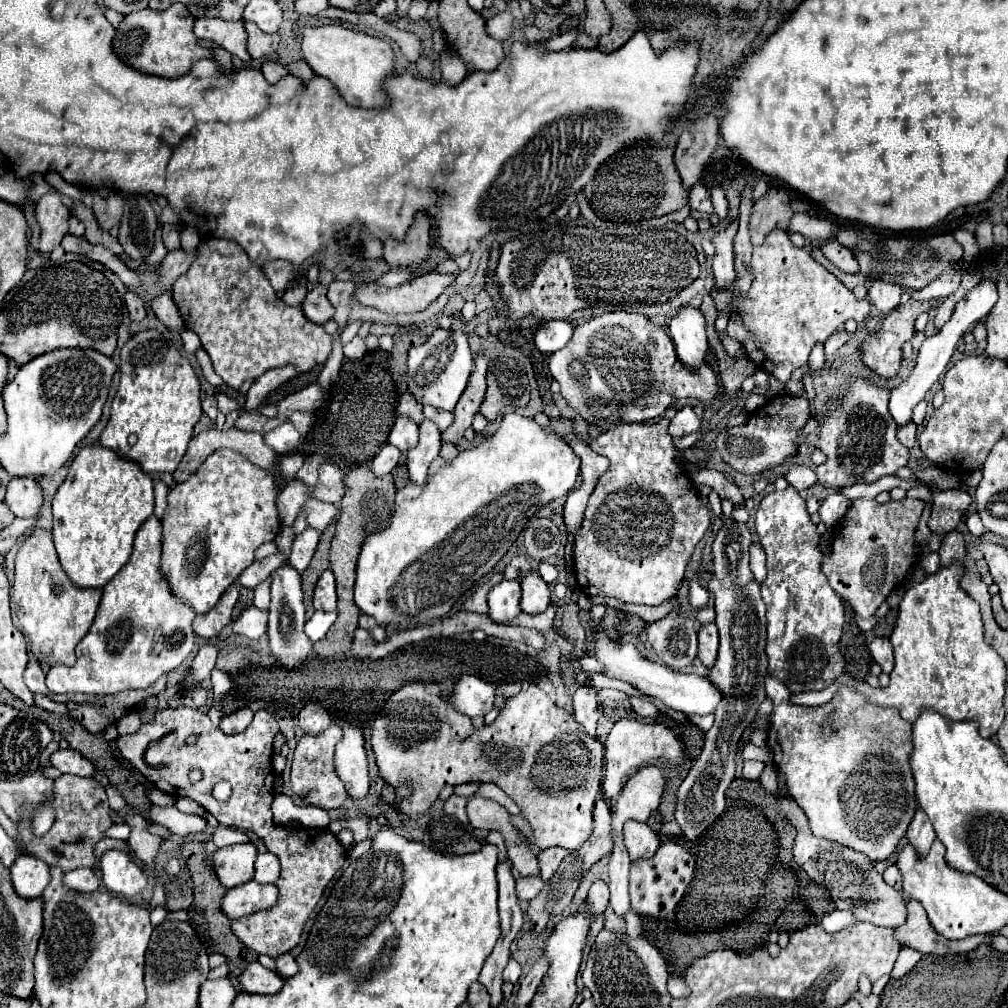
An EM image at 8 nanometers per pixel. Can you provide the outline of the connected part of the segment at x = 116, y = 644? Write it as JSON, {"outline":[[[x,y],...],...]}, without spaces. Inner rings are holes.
{"outline":[[[151,515],[137,531],[133,553],[123,569],[103,587],[103,597],[97,609],[97,617],[89,629],[89,633],[75,647],[77,661],[73,667],[53,665],[47,673],[47,687],[55,695],[63,693],[85,693],[85,695],[115,695],[127,689],[147,689],[161,675],[179,667],[193,649],[195,637],[191,629],[191,621],[195,611],[187,601],[179,601],[175,593],[171,593],[167,579],[161,573],[161,521]]]}

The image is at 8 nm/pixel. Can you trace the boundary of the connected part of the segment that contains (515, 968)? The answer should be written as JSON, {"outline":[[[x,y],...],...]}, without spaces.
{"outline":[[[511,959],[511,961],[507,963],[507,967],[503,969],[503,981],[507,981],[507,983],[517,983],[519,977],[521,977],[521,965]]]}

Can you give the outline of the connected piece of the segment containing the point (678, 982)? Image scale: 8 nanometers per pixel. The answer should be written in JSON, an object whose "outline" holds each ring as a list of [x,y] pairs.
{"outline":[[[671,977],[671,979],[669,979],[669,993],[671,993],[671,997],[675,997],[675,999],[677,999],[677,997],[687,997],[689,989],[687,989],[683,977]]]}

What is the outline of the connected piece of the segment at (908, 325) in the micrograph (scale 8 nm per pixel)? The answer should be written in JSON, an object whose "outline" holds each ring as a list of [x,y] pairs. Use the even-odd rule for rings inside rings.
{"outline":[[[909,299],[905,305],[899,305],[893,313],[889,313],[883,319],[881,331],[877,331],[877,333],[865,337],[865,341],[861,341],[859,351],[861,351],[863,365],[869,367],[873,373],[877,373],[881,379],[895,377],[897,371],[899,371],[899,367],[901,367],[901,359],[903,359],[901,345],[913,337],[913,333],[915,333],[913,323],[915,323],[917,315],[923,313],[923,311],[927,311],[931,305],[933,305],[933,301],[915,301],[915,299]]]}

